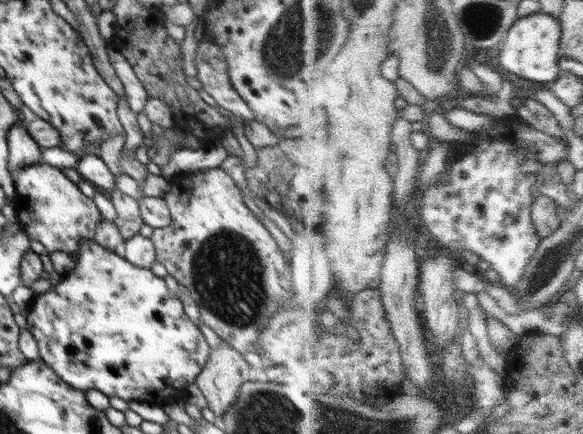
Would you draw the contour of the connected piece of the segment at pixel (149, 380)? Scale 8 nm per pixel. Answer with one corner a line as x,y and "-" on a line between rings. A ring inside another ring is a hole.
84,239
80,243
79,250
74,255
74,258
76,263
74,269
64,275
62,280
52,286
48,292
35,294
30,308
24,313
27,320
26,328
33,334
38,344
40,360
44,361
66,384
76,390
86,392
94,388
94,390
100,390
108,397
116,395
120,398
125,398
127,401
140,400
141,402
148,402
152,406
155,406
154,400
156,398
185,396
185,386
195,383
196,377
208,360
211,348
206,343
199,326
192,322
192,319
186,314
182,302
168,290
164,279
154,275
150,269
134,266
124,257
120,257
114,251
99,245
93,239

